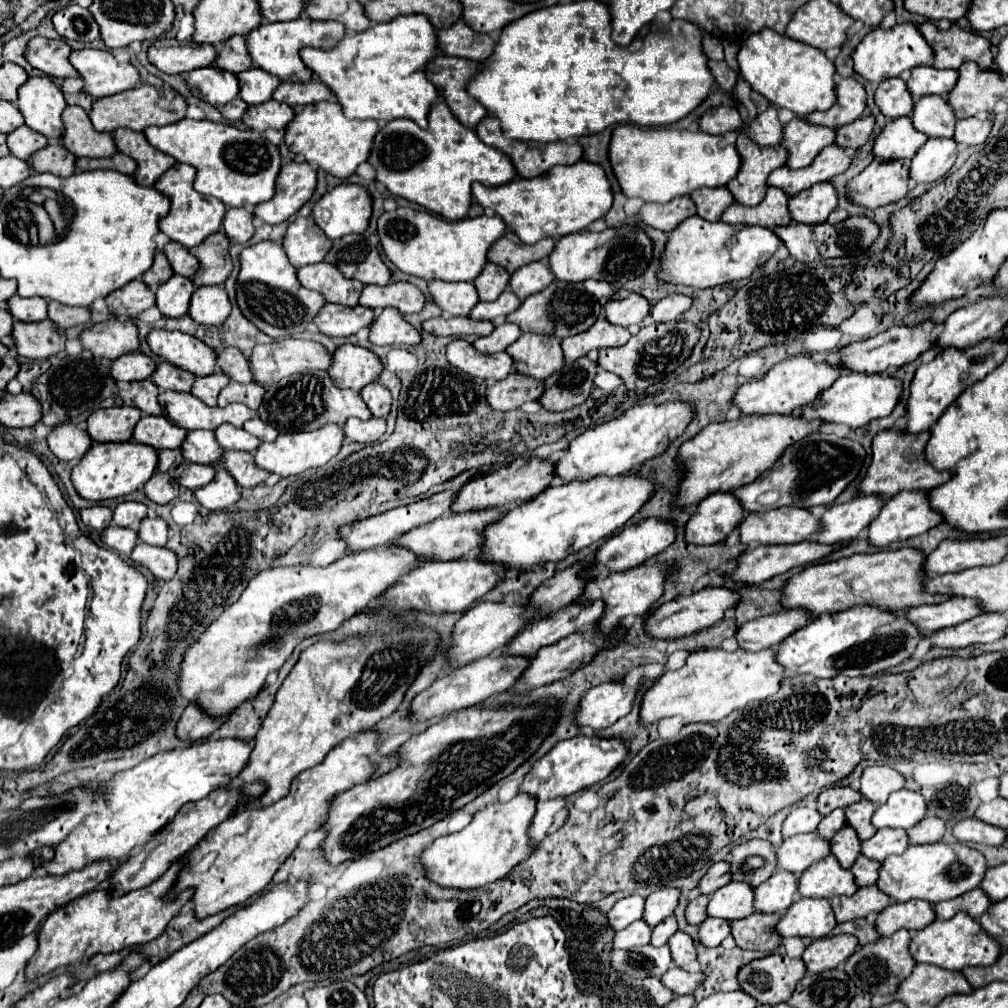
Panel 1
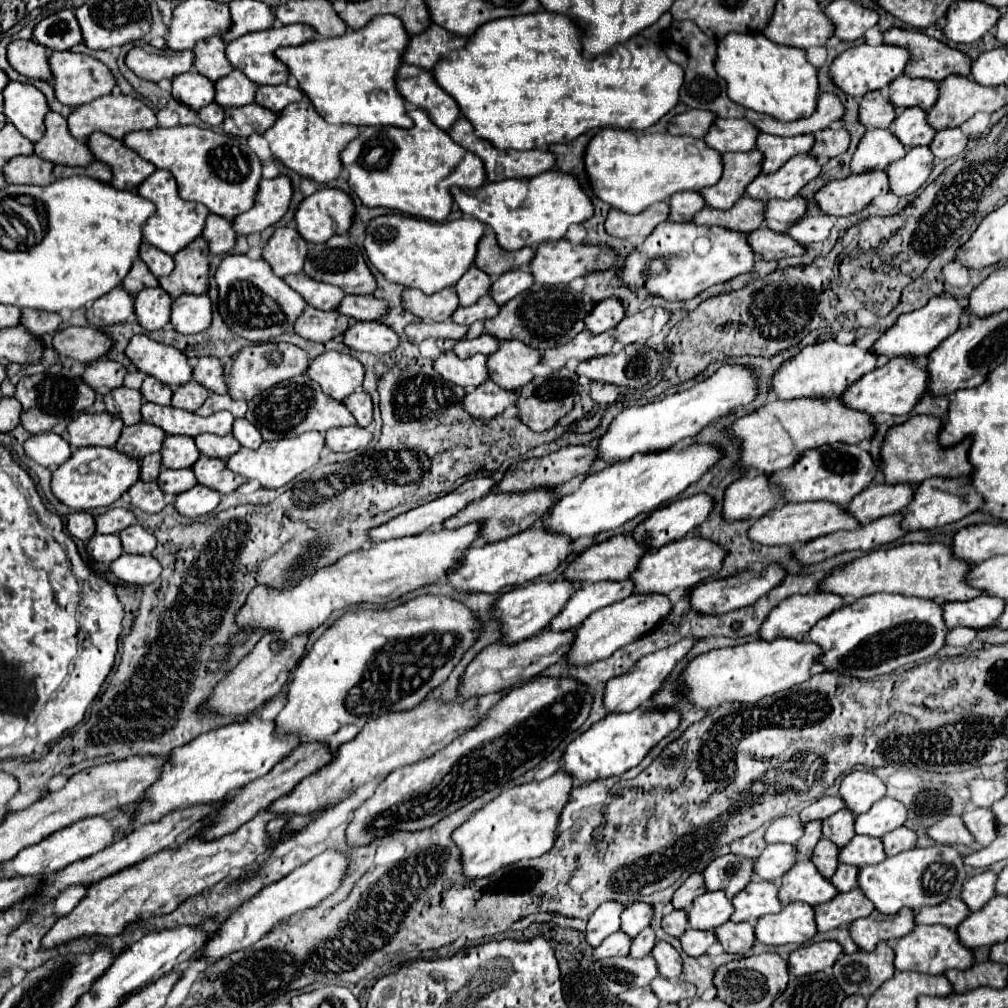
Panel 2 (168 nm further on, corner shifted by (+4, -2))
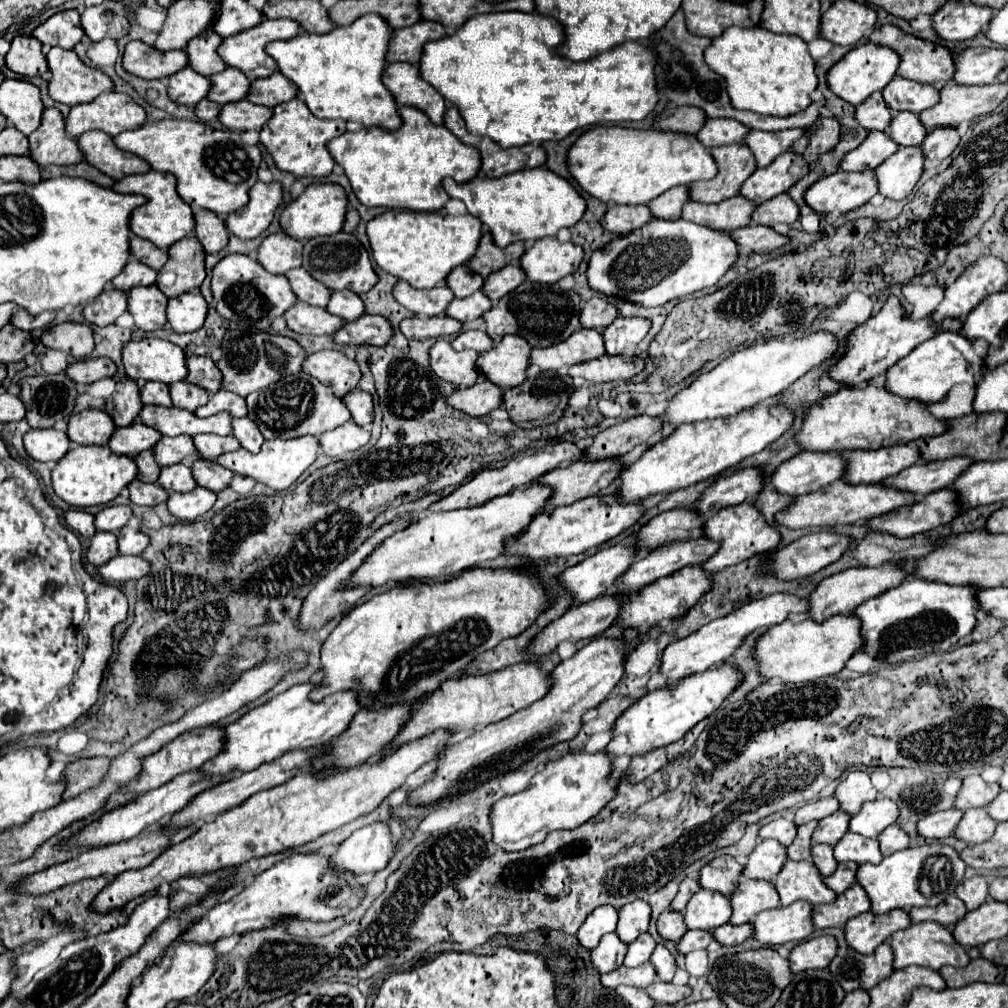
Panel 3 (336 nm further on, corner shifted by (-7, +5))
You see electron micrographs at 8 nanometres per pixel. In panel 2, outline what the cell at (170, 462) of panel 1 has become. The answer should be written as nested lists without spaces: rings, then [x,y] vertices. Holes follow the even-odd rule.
[[[160,453],[146,455],[140,461],[140,481],[156,481],[160,473]]]

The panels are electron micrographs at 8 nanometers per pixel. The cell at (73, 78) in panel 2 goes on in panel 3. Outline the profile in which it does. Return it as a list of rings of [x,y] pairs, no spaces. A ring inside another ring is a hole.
[[[55,46],[47,54],[47,62],[53,72],[53,78],[49,80],[49,96],[67,106],[91,102],[99,94],[115,88],[105,72],[87,66],[73,50]]]

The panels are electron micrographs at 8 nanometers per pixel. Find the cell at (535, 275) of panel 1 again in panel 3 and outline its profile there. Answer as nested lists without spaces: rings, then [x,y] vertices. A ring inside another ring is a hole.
[[[513,262],[507,268],[501,268],[499,272],[493,272],[491,276],[487,276],[483,284],[483,292],[491,298],[493,304],[497,304],[499,298],[515,290],[519,284],[523,284],[523,280],[525,280],[525,272],[521,264]]]

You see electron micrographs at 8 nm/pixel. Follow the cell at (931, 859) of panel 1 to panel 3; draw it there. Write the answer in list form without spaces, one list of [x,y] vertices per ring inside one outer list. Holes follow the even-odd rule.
[[[925,844],[919,848],[899,850],[879,864],[861,864],[857,870],[857,882],[865,888],[871,900],[873,914],[885,914],[895,908],[909,910],[913,906],[935,906],[947,896],[955,894],[957,886],[965,878],[967,864],[959,858],[957,850],[945,844]]]

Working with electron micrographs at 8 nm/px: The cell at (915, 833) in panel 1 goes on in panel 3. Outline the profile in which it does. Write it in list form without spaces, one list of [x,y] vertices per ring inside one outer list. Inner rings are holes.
[[[893,824],[879,834],[879,844],[881,844],[883,856],[889,856],[893,852],[905,850],[909,846],[909,836],[907,836],[907,832],[903,832],[901,826]]]

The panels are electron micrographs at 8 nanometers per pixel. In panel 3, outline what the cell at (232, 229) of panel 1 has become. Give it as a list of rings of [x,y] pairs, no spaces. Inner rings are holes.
[[[195,208],[195,236],[203,244],[207,254],[217,254],[229,242],[229,230],[225,220],[215,216],[215,212],[205,208]]]

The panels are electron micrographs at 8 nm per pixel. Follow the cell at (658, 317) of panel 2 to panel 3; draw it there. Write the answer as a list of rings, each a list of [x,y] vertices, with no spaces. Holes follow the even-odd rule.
[[[619,316],[609,328],[603,330],[607,354],[627,354],[631,352],[651,330],[651,320],[647,318],[625,318]]]

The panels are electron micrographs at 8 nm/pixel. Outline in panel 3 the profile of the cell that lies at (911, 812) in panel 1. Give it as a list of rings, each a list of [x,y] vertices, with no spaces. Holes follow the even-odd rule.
[[[879,796],[873,802],[863,804],[861,812],[853,816],[849,822],[849,830],[867,836],[867,838],[877,838],[887,826],[895,824],[899,818],[899,806],[891,798]]]

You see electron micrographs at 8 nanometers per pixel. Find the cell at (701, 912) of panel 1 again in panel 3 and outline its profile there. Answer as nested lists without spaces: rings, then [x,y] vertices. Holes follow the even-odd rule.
[[[667,910],[659,916],[657,920],[657,930],[663,938],[667,940],[681,940],[681,936],[687,932],[687,926],[685,926],[685,920],[683,920],[683,914],[675,912],[675,910]]]

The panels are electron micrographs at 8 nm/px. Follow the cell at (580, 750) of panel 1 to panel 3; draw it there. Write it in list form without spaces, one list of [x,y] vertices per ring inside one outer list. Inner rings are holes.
[[[721,664],[715,668],[709,668],[707,672],[689,676],[679,684],[679,688],[667,690],[659,688],[655,692],[647,692],[641,700],[631,704],[613,726],[613,738],[607,744],[605,752],[613,756],[643,756],[655,748],[667,746],[679,738],[683,738],[685,732],[689,732],[697,722],[707,718],[711,712],[719,708],[719,704],[733,692],[735,686],[739,686],[741,674],[737,668],[729,664]]]

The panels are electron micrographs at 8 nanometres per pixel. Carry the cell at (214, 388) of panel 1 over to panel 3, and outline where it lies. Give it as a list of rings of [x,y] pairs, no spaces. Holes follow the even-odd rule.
[[[187,380],[175,382],[169,388],[171,388],[173,406],[189,410],[189,412],[195,412],[199,406],[207,404],[207,400],[209,400],[209,394],[203,388],[197,388],[195,384],[189,384]]]

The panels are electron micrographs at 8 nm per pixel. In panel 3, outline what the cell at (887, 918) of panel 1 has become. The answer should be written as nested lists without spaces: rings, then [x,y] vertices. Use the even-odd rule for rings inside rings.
[[[891,910],[887,914],[865,912],[847,922],[845,936],[851,948],[863,954],[871,954],[893,932],[909,926],[911,926],[911,916],[907,910]]]

